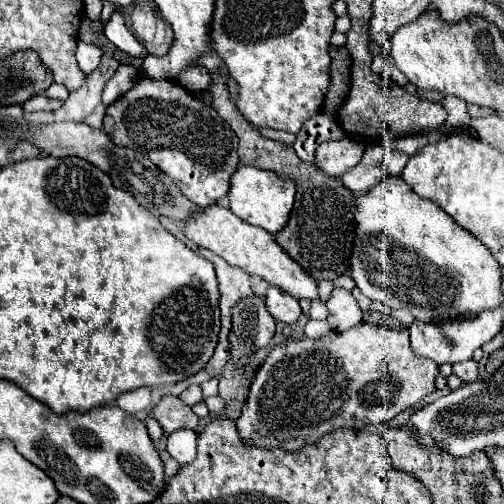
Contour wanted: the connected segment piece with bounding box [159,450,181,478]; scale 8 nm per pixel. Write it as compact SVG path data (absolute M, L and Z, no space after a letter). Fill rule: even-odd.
M167 450L160 451L159 455L161 460L163 460L163 464L165 464L165 476L167 476L167 478L175 476L175 472L177 472L181 466L171 458L171 454L169 454Z

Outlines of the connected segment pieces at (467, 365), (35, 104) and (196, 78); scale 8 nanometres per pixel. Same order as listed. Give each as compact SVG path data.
M465 360L465 362L459 362L453 366L453 372L465 380L465 382L475 382L477 380L477 362L475 360Z
M39 94L31 100L27 100L27 104L23 104L23 110L25 112L33 112L33 110L55 110L59 108L63 102L55 100L55 98L47 98L45 94Z
M189 68L177 74L175 78L179 84L183 84L183 88L187 88L189 92L199 92L199 90L207 90L211 84L211 74L207 68Z

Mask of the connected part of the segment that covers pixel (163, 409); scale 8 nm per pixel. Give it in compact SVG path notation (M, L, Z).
M163 396L161 402L153 408L153 418L161 424L165 434L171 434L179 428L195 430L199 426L199 416L177 396Z

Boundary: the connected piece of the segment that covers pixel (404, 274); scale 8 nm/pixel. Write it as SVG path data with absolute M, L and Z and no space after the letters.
M387 172L375 188L355 198L355 208L355 244L349 258L349 276L367 298L379 300L389 308L407 308L419 322L475 316L481 310L503 306L501 268L491 252L465 228L457 226L437 204L417 196L401 176Z

